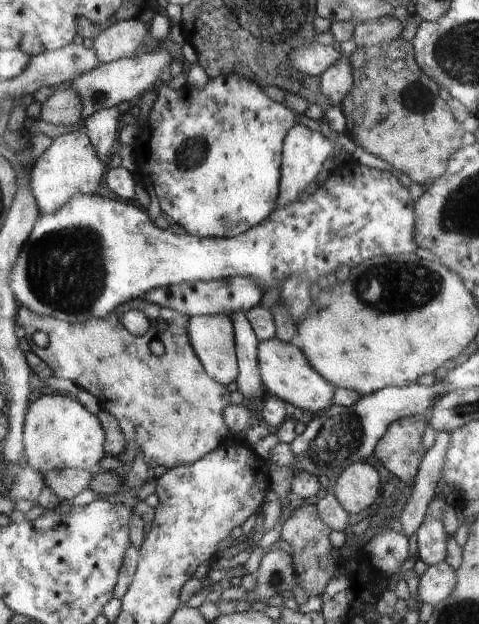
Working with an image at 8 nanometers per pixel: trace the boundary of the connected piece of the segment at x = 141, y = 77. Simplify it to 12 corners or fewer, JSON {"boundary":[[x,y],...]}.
{"boundary":[[167,48],[102,63],[72,80],[83,118],[136,102],[178,56]]}

